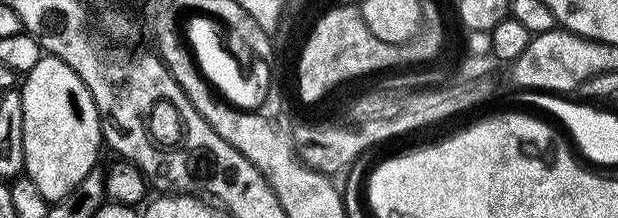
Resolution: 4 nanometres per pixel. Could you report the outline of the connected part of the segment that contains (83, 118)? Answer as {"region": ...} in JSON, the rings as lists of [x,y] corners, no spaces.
{"region":[[[45,54],[26,72],[19,93],[24,138],[23,174],[38,185],[38,193],[42,193],[44,199],[64,199],[94,170],[102,150],[101,120],[94,99],[78,73],[50,54]]]}

